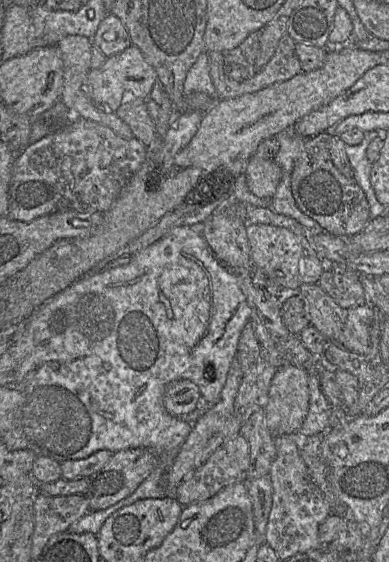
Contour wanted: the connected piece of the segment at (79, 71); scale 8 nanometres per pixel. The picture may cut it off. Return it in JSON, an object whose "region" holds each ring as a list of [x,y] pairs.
{"region":[[[66,36],[59,40],[56,44],[60,51],[64,65],[63,89],[60,101],[64,103],[68,109],[77,117],[81,117],[90,121],[100,123],[111,128],[117,135],[124,139],[134,138],[131,128],[120,119],[115,111],[107,110],[94,102],[87,91],[87,75],[91,68],[92,46],[93,41],[84,36]]]}

